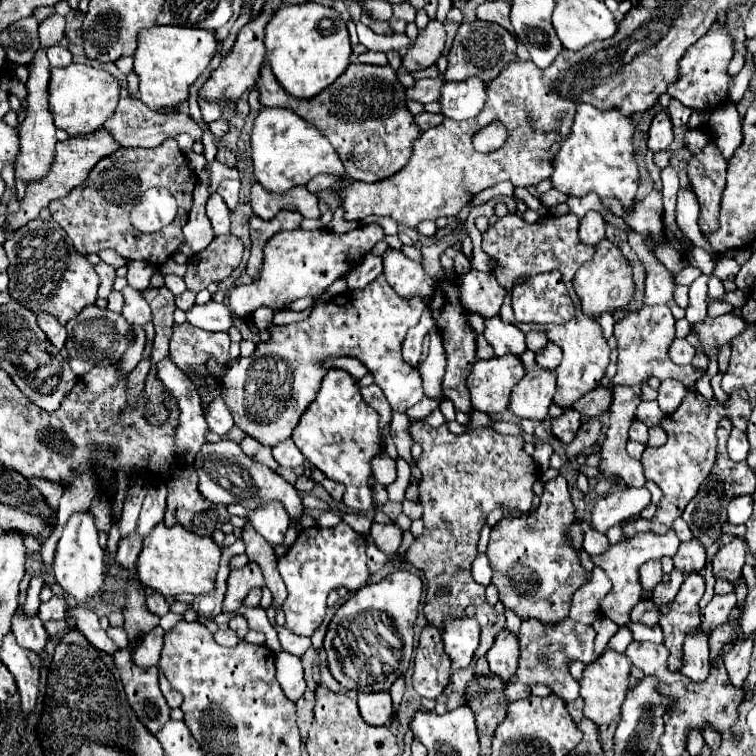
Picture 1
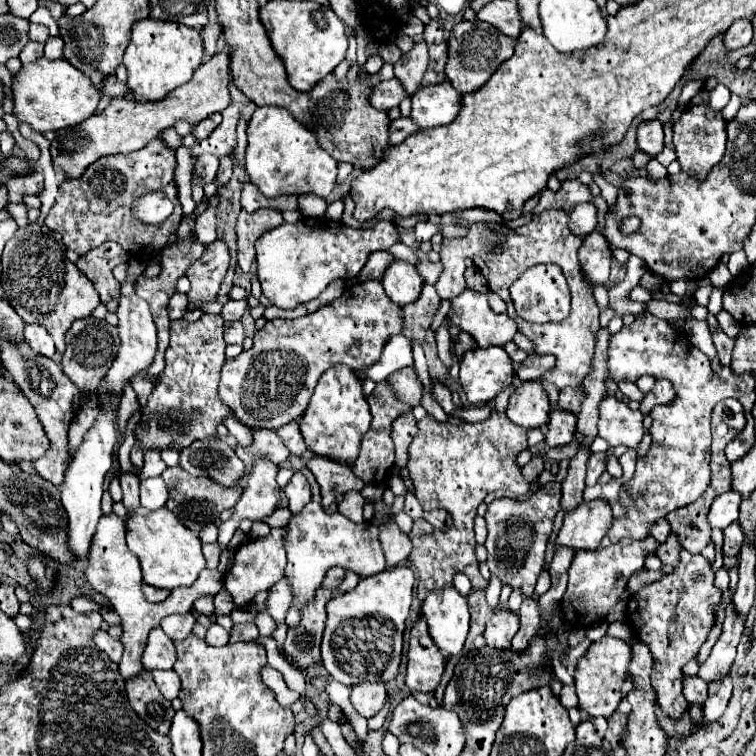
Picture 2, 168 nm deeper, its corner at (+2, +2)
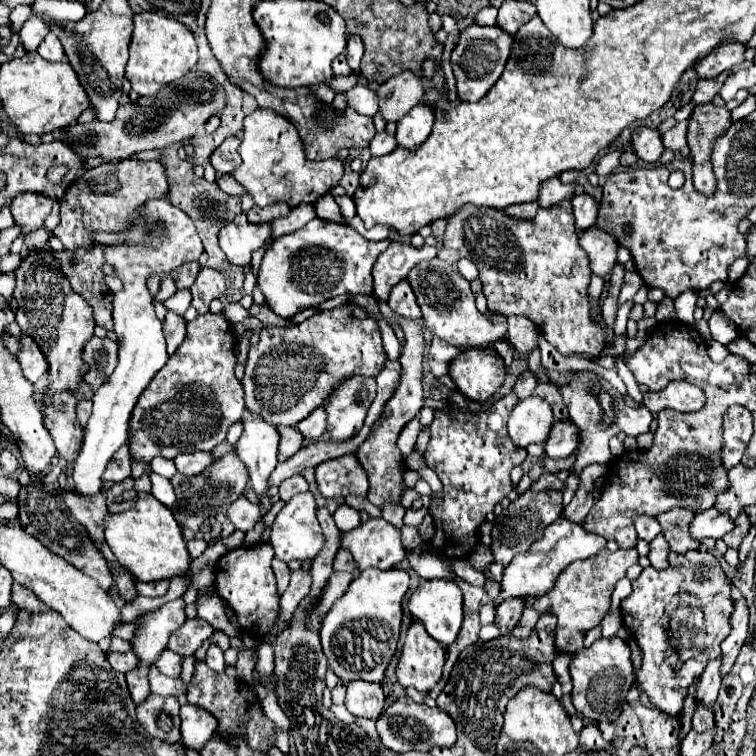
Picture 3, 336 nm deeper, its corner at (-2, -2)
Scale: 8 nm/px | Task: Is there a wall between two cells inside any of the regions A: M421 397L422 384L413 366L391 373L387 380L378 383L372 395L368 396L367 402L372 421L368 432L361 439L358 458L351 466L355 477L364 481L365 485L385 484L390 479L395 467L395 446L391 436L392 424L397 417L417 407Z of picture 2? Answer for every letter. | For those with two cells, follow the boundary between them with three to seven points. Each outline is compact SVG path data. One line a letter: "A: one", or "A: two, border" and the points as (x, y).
A: two, border (387, 379), (394, 392), (413, 407)

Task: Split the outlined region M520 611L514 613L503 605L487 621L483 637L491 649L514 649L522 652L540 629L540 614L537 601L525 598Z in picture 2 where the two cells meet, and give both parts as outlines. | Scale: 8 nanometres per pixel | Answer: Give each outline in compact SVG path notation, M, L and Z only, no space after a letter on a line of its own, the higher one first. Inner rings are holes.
M525 598L521 604L520 611L517 612L519 628L511 642L511 648L517 652L526 649L530 640L534 638L535 633L540 629L540 614L537 601L534 601L533 598Z
M503 605L487 621L483 637L491 649L511 649L511 642L519 628L518 613Z

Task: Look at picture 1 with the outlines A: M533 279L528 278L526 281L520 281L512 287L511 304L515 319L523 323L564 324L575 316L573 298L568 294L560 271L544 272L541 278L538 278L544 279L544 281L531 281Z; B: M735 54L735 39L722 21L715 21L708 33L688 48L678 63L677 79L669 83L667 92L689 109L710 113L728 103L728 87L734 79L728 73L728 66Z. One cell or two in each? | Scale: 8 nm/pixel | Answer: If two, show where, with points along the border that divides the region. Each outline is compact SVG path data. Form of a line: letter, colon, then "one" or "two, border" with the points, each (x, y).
A: one
B: one

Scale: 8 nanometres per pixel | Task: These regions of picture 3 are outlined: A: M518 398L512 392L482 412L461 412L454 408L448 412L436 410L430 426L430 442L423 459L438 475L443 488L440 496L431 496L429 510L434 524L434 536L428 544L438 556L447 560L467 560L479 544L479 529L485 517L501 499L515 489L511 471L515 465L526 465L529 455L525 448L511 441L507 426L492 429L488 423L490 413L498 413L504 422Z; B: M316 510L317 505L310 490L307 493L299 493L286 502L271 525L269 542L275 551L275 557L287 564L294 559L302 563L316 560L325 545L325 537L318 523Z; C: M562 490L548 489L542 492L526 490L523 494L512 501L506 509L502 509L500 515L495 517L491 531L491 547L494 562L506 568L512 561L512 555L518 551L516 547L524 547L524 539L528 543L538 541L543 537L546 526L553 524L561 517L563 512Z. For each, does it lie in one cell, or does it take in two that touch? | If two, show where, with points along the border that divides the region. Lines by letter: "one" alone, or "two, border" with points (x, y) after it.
A: one
B: one
C: one

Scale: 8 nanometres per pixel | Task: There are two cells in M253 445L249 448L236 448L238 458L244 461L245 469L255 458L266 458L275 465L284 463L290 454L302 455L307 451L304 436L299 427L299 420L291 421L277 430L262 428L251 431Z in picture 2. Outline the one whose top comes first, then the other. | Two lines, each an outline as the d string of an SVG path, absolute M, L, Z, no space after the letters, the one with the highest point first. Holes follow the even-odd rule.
M299 420L291 421L287 425L277 429L278 436L282 438L282 442L285 442L285 445L290 454L302 455L307 451L307 445L304 442L304 436L301 433L299 427Z
M268 428L253 430L251 431L251 440L253 445L250 445L249 448L236 448L235 450L238 453L238 458L244 461L245 469L250 467L250 461L255 458L266 458L273 461L275 465L280 465L290 456L290 450L278 436L277 430Z

